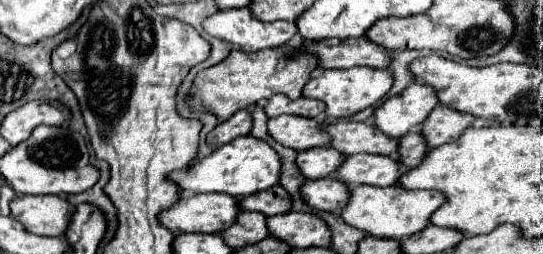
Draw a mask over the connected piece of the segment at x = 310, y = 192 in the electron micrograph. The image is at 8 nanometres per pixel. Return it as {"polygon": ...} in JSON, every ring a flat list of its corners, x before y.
{"polygon":[[324,177,316,181,304,181,300,193,306,205,328,213,338,213,342,211,342,203,346,203,346,191,348,187,342,181]]}

